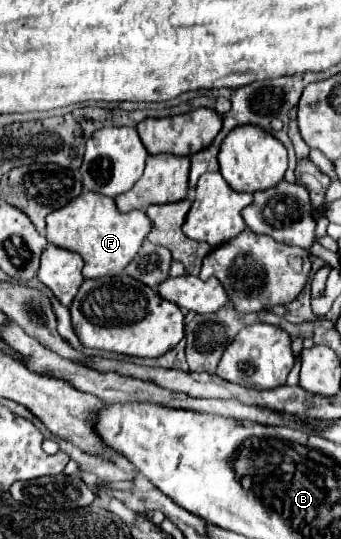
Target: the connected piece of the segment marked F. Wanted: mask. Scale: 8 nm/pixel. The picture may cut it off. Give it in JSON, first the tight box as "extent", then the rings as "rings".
{"extent":[46,193,150,277],"rings":[[[82,193],[62,209],[46,217],[46,239],[52,245],[74,251],[84,259],[84,277],[114,277],[136,257],[146,233],[150,231],[150,219],[144,211],[120,213],[114,199],[100,193]]]}

